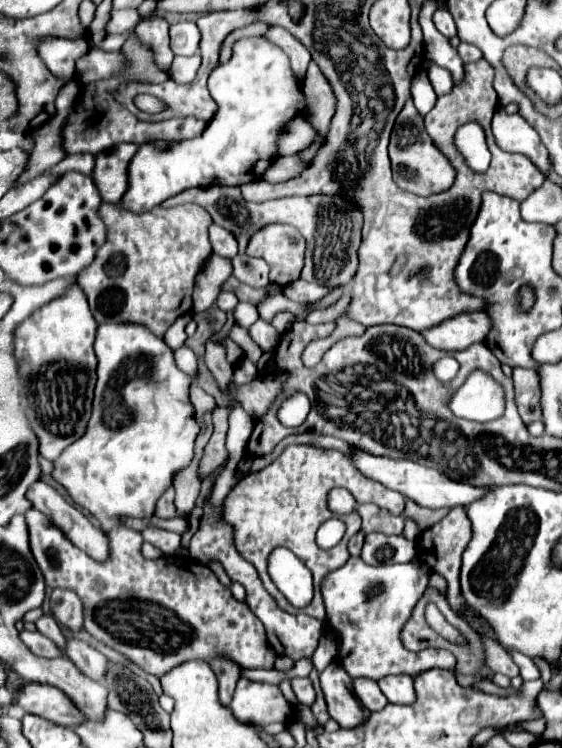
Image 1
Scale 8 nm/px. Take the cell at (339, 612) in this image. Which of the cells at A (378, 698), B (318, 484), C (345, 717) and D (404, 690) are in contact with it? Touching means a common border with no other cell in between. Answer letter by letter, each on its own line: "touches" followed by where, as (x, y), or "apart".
A: touches (367, 678)
B: touches (320, 584)
C: touches (345, 669)
D: touches (396, 674)

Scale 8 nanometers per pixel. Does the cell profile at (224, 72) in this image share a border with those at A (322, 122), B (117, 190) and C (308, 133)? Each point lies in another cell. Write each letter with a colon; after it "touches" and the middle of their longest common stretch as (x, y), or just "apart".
A: touches (305, 98)
B: touches (127, 174)
C: touches (281, 131)

